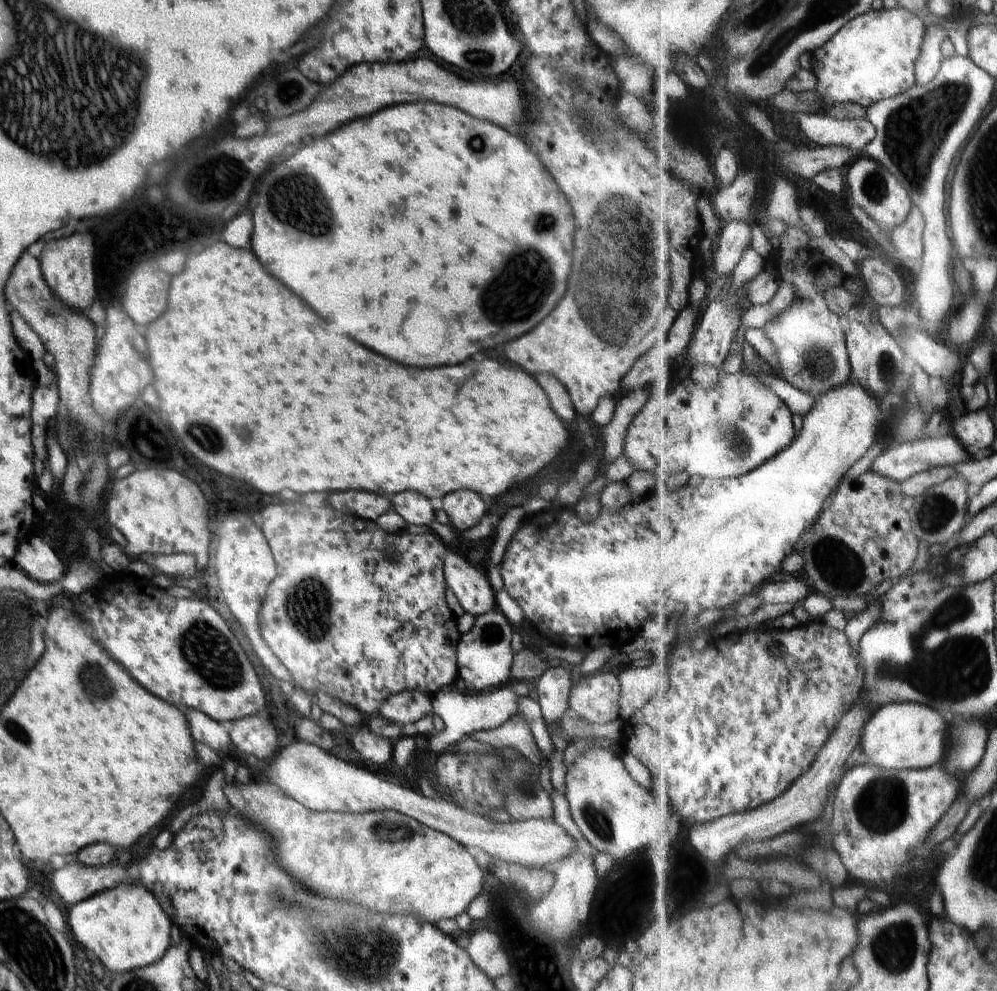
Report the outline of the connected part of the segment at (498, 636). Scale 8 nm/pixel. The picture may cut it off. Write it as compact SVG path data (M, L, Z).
M495 607L494 610L476 617L474 626L466 634L461 634L457 647L457 666L459 678L466 683L466 688L483 692L508 682L515 654L511 648L512 633L512 624Z

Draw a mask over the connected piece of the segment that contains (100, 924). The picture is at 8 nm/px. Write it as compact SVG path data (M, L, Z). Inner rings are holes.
M139 881L134 884L114 886L110 890L86 898L83 902L72 904L68 912L68 924L74 938L85 947L89 955L100 960L112 972L131 972L156 964L171 947L170 932L174 926L160 908L160 904L156 902L156 898Z

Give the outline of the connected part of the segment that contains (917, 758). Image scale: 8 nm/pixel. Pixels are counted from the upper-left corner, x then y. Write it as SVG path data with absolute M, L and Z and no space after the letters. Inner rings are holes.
M898 702L884 704L873 714L869 724L865 726L863 751L871 759L869 764L884 766L886 770L905 768L930 768L946 762L946 754L950 752L950 728L953 722L946 721L938 713L940 710L922 706L920 702Z

